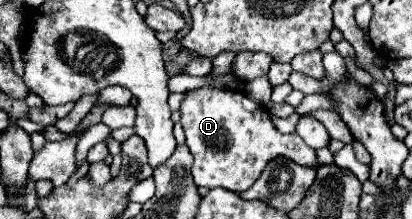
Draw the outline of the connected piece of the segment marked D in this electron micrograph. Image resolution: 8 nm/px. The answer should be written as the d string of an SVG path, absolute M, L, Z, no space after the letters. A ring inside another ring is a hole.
M202 86L196 90L184 92L186 98L182 100L180 114L182 114L182 128L186 134L186 144L190 152L194 154L194 164L192 164L192 176L196 186L206 186L206 188L228 188L232 192L244 192L250 188L260 172L264 170L266 162L270 162L276 156L286 156L298 164L308 164L308 166L318 166L316 154L310 146L304 144L304 140L298 134L280 134L272 120L270 114L264 106L252 102L246 92L242 90L220 90L216 86Z

